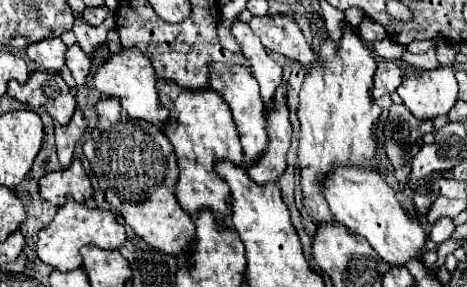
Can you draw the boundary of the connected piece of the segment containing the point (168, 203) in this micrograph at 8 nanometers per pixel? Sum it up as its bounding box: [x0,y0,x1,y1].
[83,97,195,257]

